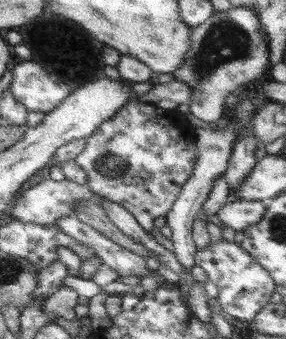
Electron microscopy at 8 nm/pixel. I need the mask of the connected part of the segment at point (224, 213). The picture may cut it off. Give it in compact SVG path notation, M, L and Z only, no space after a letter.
M241 199L233 203L225 203L219 211L217 217L221 219L223 225L229 225L235 233L243 231L263 219L267 211L267 201L251 201L251 199Z

